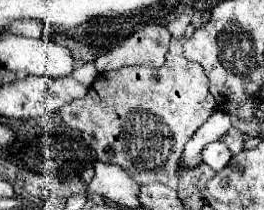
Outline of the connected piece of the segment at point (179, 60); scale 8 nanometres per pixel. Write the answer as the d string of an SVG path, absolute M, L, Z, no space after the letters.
M172 39L166 63L162 67L122 67L118 71L100 73L88 95L64 105L60 109L60 115L66 127L78 129L82 133L86 145L94 149L98 161L122 167L140 185L154 181L168 185L178 173L178 163L186 141L214 113L212 107L216 109L216 99L212 99L208 91L208 77L204 69L198 63L188 61L184 57L182 43L178 39Z

